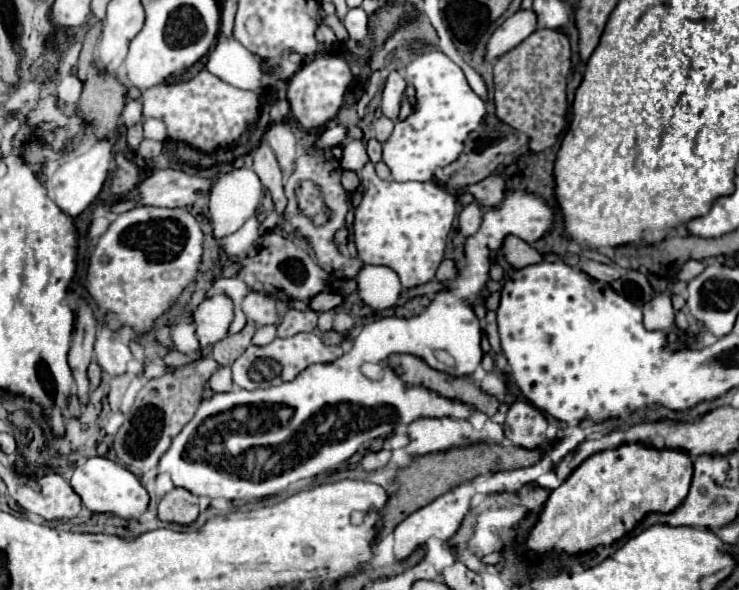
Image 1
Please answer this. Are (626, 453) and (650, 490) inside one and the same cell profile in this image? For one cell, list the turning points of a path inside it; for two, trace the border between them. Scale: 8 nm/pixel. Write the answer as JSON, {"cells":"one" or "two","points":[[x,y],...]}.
{"cells":"one","points":[[640,470]]}

